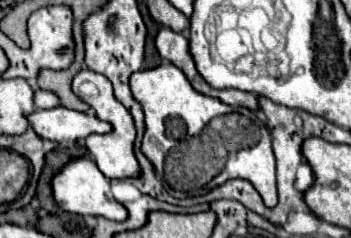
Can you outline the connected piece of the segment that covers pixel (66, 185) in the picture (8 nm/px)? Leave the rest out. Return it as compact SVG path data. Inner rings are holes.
M76 157L70 159L50 181L54 201L68 213L76 213L82 217L106 217L112 221L124 221L126 219L126 209L114 199L110 191L108 179L100 173L96 163L90 157Z

